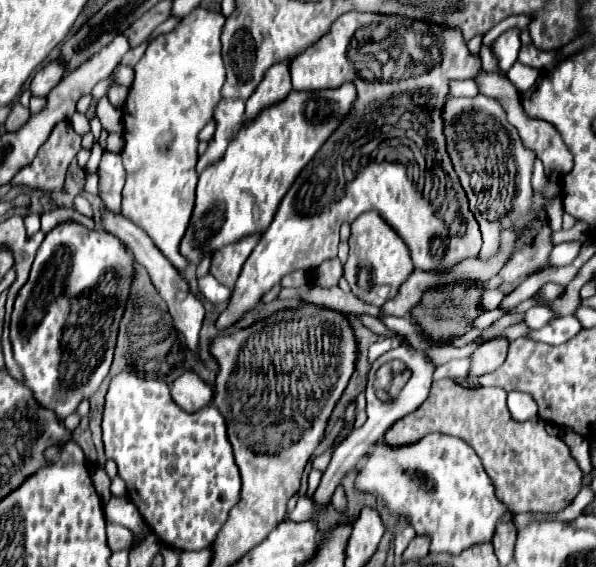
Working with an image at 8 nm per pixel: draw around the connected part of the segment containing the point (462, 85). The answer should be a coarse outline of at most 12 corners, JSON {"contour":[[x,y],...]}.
{"contour":[[456,80],[450,84],[452,96],[478,96],[474,80]]}

